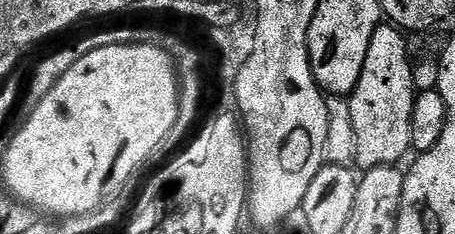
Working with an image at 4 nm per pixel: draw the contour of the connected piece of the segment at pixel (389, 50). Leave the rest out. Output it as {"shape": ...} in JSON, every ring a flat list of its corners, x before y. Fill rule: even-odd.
{"shape":[[388,23,376,28,366,52,361,78,347,98,356,140,355,164,360,165,361,170,396,165,412,149,410,115,414,111,418,90,412,78,414,61,408,58,408,45,404,37,401,30]]}

